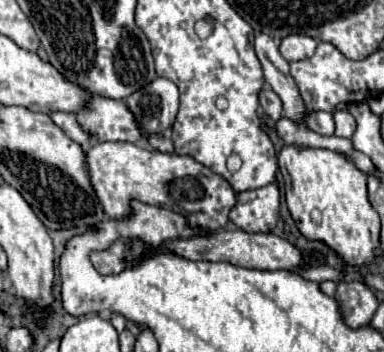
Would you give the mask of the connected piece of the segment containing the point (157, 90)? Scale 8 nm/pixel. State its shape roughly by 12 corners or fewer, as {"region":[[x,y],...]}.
{"region":[[155,78],[125,102],[143,136],[175,122],[179,90]]}

